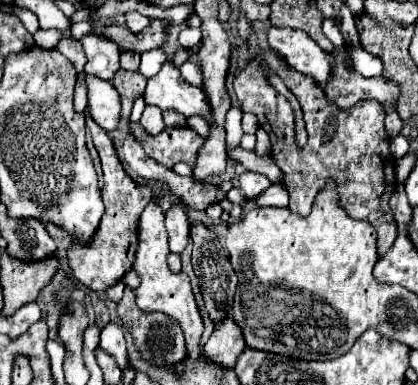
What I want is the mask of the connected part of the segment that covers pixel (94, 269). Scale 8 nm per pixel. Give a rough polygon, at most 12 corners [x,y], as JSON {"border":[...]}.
{"border":[[87,115],[103,167],[105,213],[67,261],[103,291],[131,269],[137,221],[153,195],[125,175],[107,131]]}

